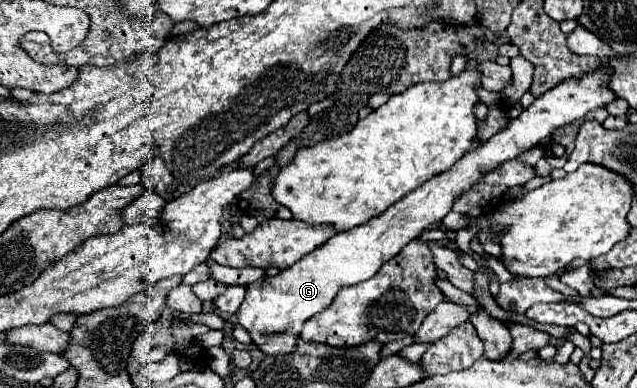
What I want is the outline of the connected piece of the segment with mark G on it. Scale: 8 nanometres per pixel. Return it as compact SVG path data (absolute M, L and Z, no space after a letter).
M606 66L602 70L590 72L590 76L582 76L580 80L570 78L558 84L558 88L552 88L544 96L536 98L534 104L526 108L516 120L510 120L508 128L492 136L488 142L478 144L450 170L434 176L432 180L422 184L422 188L416 188L416 192L404 196L404 200L388 208L384 216L368 220L368 224L352 228L352 232L338 232L332 238L328 238L320 248L306 254L302 260L282 270L280 274L264 276L248 284L246 298L240 310L236 312L238 324L248 330L252 342L266 356L292 354L296 350L298 344L296 340L306 320L328 308L336 294L340 292L340 288L354 286L358 282L372 278L380 270L380 266L394 258L410 240L418 238L432 224L442 222L442 218L450 212L456 196L468 190L484 172L498 168L502 162L520 156L538 142L544 142L548 136L552 136L554 130L580 120L590 110L596 110L612 102L616 96L608 88L610 72L612 70Z

